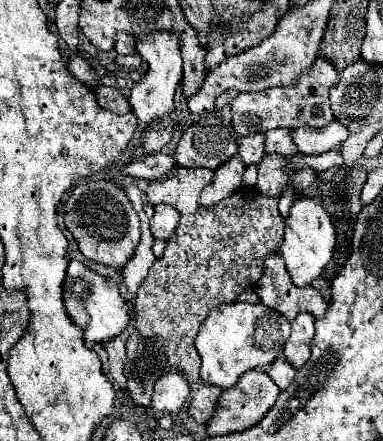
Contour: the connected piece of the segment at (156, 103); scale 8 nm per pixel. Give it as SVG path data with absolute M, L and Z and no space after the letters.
M153 33L153 35L137 37L137 51L149 63L149 69L133 85L129 103L133 107L133 113L139 119L139 129L145 131L151 123L163 117L169 117L173 113L173 97L183 77L183 67L181 67L183 63L181 63L181 53L179 53L179 39L173 37L173 33Z

